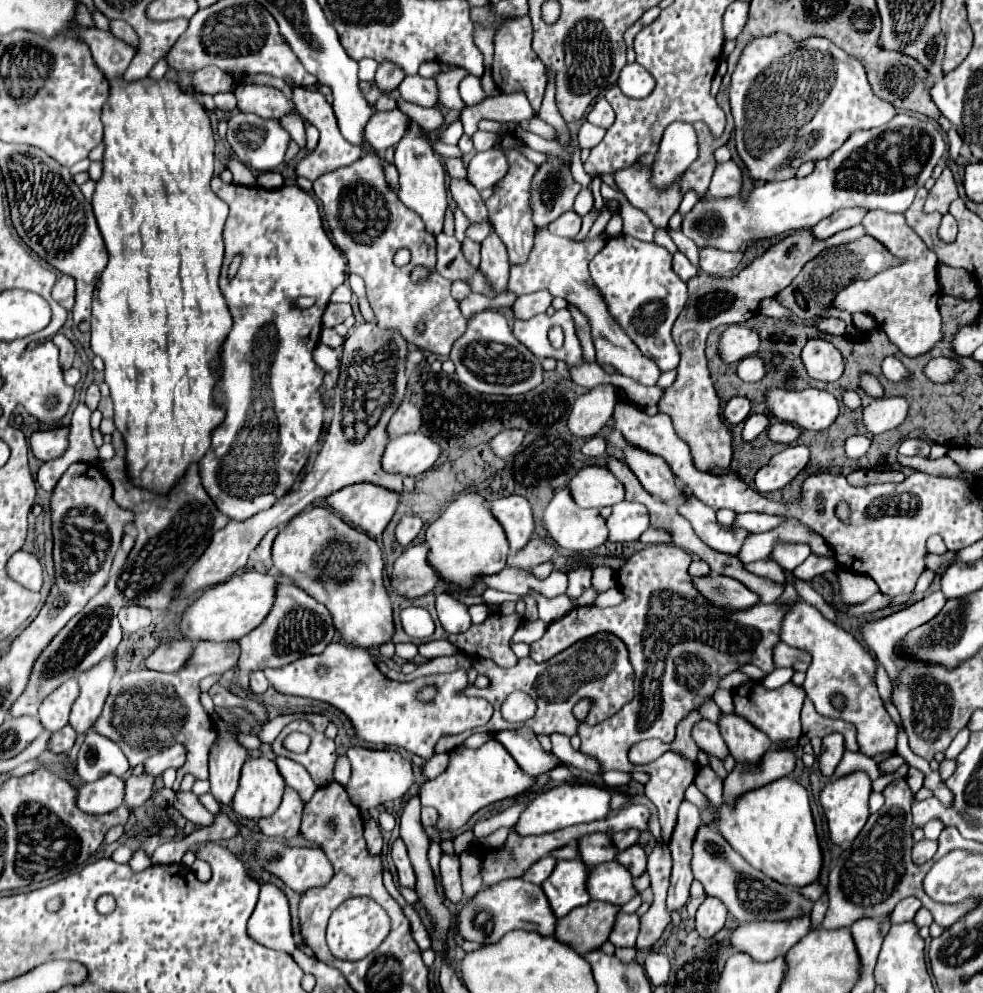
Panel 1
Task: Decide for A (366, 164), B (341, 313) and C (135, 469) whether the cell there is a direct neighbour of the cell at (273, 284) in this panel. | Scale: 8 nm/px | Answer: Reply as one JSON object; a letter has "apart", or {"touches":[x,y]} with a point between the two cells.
{"A":{"touches":[329,234]},"B":{"touches":[323,314]},"C":{"touches":[229,313]}}

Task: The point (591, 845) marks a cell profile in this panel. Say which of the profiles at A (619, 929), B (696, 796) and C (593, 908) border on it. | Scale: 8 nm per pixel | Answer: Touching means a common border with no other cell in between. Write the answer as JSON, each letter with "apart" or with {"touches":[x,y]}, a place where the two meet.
{"A":"apart","B":"apart","C":"apart"}

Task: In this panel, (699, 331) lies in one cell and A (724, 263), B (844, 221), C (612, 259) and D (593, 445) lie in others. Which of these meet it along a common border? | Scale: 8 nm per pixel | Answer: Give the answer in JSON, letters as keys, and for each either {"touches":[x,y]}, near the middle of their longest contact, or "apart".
{"A":{"touches":[716,275]},"B":{"touches":[812,237]},"C":{"touches":[673,324]},"D":"apart"}

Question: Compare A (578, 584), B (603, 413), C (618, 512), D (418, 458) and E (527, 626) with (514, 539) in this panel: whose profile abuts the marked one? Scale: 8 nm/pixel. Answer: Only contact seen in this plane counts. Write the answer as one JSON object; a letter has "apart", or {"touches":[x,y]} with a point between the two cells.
{"A":"apart","B":"apart","C":"apart","D":"apart","E":"apart"}

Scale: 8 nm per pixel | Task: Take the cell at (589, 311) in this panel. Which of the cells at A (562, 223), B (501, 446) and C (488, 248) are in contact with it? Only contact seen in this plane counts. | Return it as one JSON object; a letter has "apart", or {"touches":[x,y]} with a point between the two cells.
{"A":{"touches":[557,235]},"B":"apart","C":{"touches":[508,277]}}

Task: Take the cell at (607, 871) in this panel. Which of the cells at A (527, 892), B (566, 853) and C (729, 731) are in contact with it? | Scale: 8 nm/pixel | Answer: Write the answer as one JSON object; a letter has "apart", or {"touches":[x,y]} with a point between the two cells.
{"A":"apart","B":"apart","C":"apart"}

